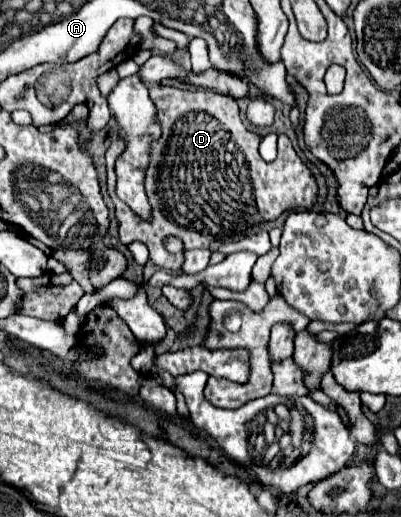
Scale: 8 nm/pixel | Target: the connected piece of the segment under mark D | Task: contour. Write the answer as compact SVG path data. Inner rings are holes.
M157 84L151 86L151 100L157 106L157 118L163 128L161 142L153 144L153 160L149 164L149 172L145 178L145 190L153 204L153 222L145 222L139 216L135 216L131 208L125 206L115 196L115 160L123 148L121 140L115 140L107 148L105 160L107 160L107 192L115 204L115 218L119 222L119 240L123 244L135 240L145 242L149 248L149 260L159 268L173 274L181 274L181 266L185 260L183 254L169 254L163 248L165 236L179 236L185 244L185 250L209 248L213 242L219 242L227 236L243 234L261 222L273 222L287 210L293 208L311 210L317 204L319 188L315 176L307 168L307 164L297 156L291 140L285 134L279 134L279 154L273 162L265 162L257 150L263 138L245 126L239 114L239 106L231 96L207 90L181 90L175 86Z

